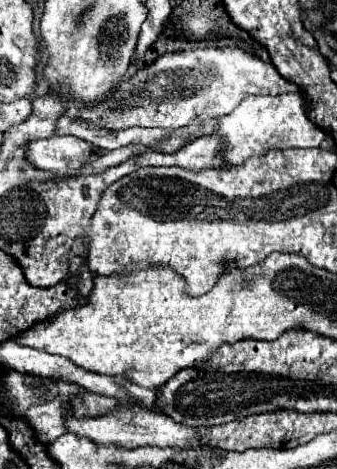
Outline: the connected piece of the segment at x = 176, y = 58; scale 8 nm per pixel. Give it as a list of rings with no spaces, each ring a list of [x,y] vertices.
[[[240,48],[186,50],[162,54],[152,66],[120,82],[106,102],[86,106],[78,116],[110,130],[124,130],[130,126],[180,128],[190,124],[196,116],[220,118],[230,114],[246,94],[278,96],[288,92],[298,92],[298,86],[284,80],[272,64]]]

